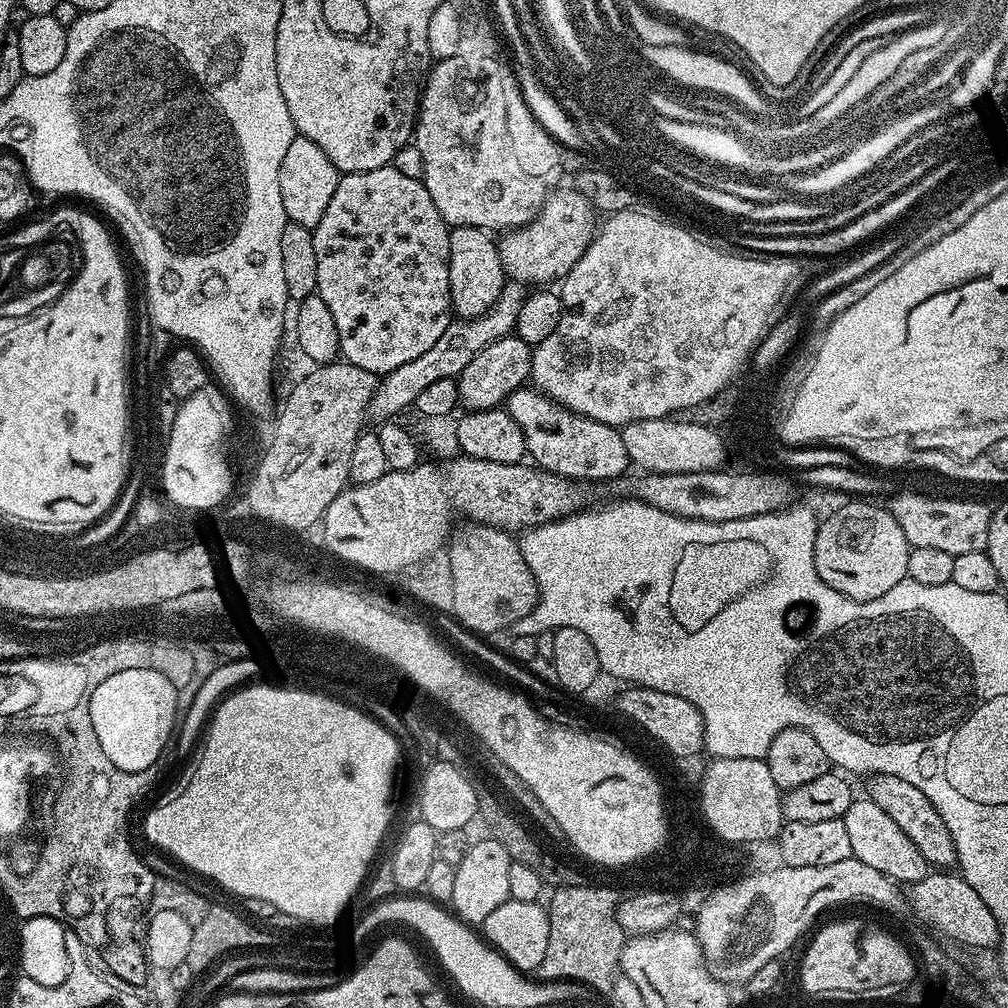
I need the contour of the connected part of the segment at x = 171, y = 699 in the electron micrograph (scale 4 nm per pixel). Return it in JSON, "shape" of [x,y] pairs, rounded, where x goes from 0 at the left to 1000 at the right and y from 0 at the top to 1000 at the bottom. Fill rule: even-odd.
{"shape":[[[135,663],[111,669],[93,685],[88,694],[93,728],[97,730],[106,756],[121,765],[141,765],[154,759],[167,733],[172,733],[177,685],[157,665]]]}

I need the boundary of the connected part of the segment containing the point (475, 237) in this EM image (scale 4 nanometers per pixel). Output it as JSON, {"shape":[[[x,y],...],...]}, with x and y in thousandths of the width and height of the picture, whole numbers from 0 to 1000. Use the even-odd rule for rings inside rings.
{"shape":[[[461,222],[449,225],[446,233],[448,239],[446,240],[444,271],[446,272],[449,311],[456,315],[482,313],[483,310],[494,300],[502,281],[502,271],[496,259],[493,239],[481,227]]]}

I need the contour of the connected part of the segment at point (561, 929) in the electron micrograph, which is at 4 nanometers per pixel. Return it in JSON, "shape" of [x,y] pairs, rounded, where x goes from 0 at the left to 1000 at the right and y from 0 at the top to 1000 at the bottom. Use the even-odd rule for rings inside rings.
{"shape":[[[586,875],[577,878],[553,880],[548,886],[548,894],[543,894],[546,911],[546,935],[542,940],[542,950],[536,955],[534,968],[540,974],[570,974],[584,978],[606,977],[615,964],[615,954],[619,946],[621,926],[613,912],[613,888],[607,881],[590,881]]]}

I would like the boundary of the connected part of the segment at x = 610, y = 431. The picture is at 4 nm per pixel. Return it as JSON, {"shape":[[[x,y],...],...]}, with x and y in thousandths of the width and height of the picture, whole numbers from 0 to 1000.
{"shape":[[[521,383],[506,390],[502,407],[510,419],[518,423],[524,443],[523,451],[529,452],[527,455],[537,467],[554,470],[564,476],[588,478],[587,476],[607,476],[625,464],[624,457],[617,454],[616,426],[589,419],[577,411],[567,409],[531,384]]]}

